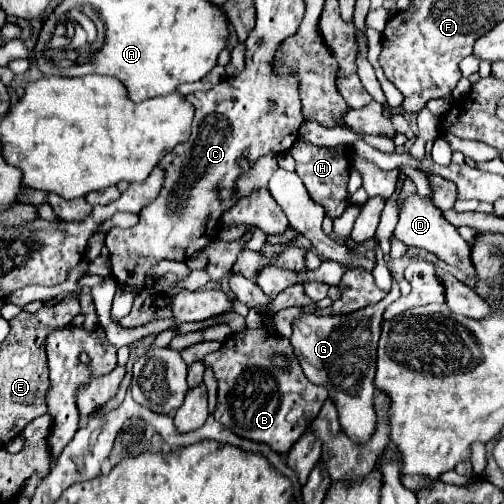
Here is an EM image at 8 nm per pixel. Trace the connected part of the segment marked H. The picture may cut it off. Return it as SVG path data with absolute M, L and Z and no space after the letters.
M298 140L290 154L296 160L296 174L302 178L308 194L312 194L312 200L324 206L326 216L338 218L346 206L348 206L348 192L346 192L346 182L348 182L348 170L350 170L350 156L346 154L344 146L338 148L318 148L310 142Z

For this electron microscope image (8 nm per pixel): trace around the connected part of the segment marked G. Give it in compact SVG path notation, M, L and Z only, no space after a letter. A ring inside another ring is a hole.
M392 286L390 292L382 302L378 304L370 304L366 308L360 308L356 312L350 314L332 314L332 316L314 316L314 314L304 314L298 320L292 322L292 336L290 336L290 344L294 350L294 356L298 358L304 376L314 382L314 384L322 384L328 388L330 392L330 400L336 404L338 416L340 416L340 426L342 430L348 434L350 440L358 442L358 444L366 444L374 430L376 430L376 408L374 408L374 372L376 372L376 344L380 338L380 324L382 324L382 310L394 302L400 296L398 286Z

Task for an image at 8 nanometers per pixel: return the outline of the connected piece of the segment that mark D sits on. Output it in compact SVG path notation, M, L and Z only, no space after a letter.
M412 194L406 200L406 204L404 204L402 212L400 212L400 220L396 224L396 230L394 230L394 238L404 242L406 246L424 248L424 250L436 254L446 264L458 266L466 274L466 278L476 280L476 270L474 270L474 266L470 262L470 246L468 246L468 242L458 234L458 230L450 222L446 222L442 218L442 212L432 202L428 202L426 198L422 200L418 194Z

